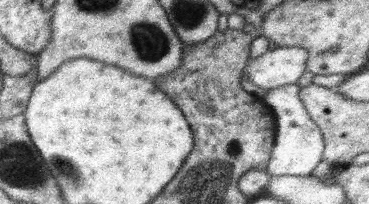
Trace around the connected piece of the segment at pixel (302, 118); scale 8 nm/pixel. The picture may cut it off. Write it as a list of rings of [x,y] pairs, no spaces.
[[[297,84],[269,89],[261,98],[275,114],[274,148],[266,170],[271,175],[309,176],[322,160],[324,139],[319,126],[311,120],[299,97],[300,87]]]

